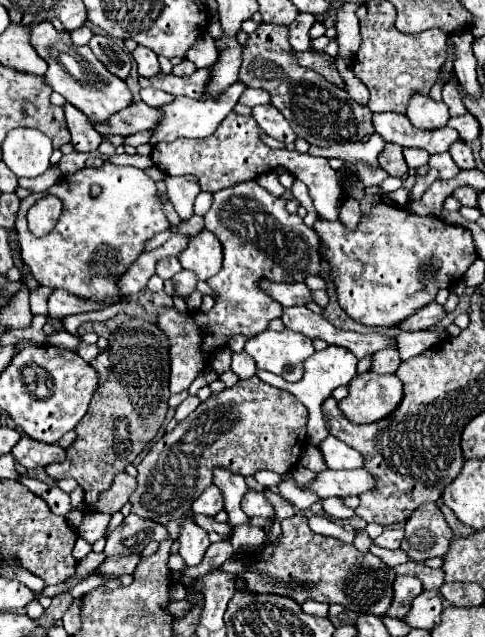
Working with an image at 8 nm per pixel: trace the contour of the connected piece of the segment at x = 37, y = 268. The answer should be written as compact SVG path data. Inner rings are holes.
M104 164L100 168L82 168L72 176L62 176L46 192L30 194L28 198L24 198L20 202L20 210L18 210L18 218L16 218L16 232L20 236L22 258L28 264L28 268L32 270L34 278L42 286L62 288L62 290L68 290L68 292L80 296L80 298L90 298L90 300L96 300L96 302L118 294L118 286L116 286L118 276L124 274L128 270L128 266L142 254L146 240L150 240L158 232L168 230L168 226L170 226L170 222L166 220L162 206L156 198L154 180L150 176L146 176L146 172L140 170L140 168L116 166L116 164ZM92 184L102 186L102 194L96 196L96 198L90 198L90 186ZM46 194L54 194L62 200L62 214L60 214L54 230L48 236L38 238L28 230L26 214L28 214L28 208L34 202L38 202L40 198L44 198Z

